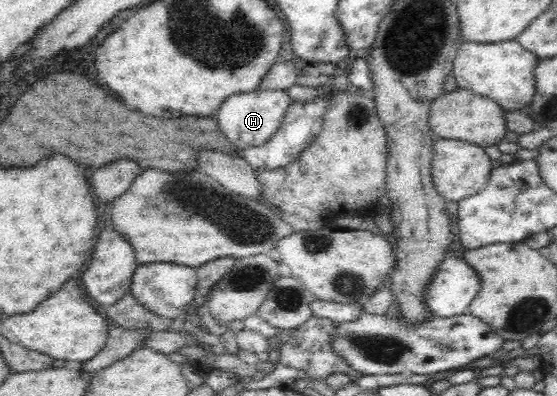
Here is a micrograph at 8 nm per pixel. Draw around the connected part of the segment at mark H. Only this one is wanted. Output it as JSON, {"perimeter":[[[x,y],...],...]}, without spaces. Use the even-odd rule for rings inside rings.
{"perimeter":[[[256,88],[247,93],[228,96],[220,103],[214,117],[220,132],[236,148],[248,149],[264,144],[278,130],[281,118],[289,107],[292,99],[286,89],[266,90]]]}

